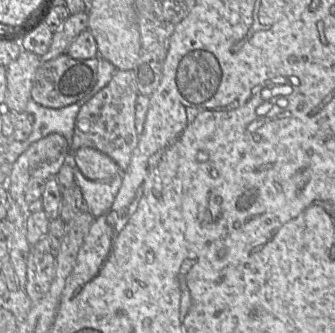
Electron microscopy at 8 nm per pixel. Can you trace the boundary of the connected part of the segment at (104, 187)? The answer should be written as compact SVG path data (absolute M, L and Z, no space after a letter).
M74 162L74 177L76 184L80 187L88 210L95 218L107 212L121 187L123 174L117 174L113 179L90 180L82 174Z

